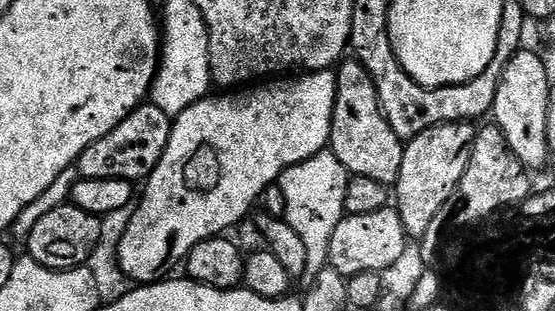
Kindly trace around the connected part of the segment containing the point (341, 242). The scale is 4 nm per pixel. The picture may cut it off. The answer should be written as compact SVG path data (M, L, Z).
M388 204L381 212L368 212L366 216L347 214L335 227L329 240L329 266L349 279L361 272L387 272L403 258L409 239L405 232L405 224L401 220L398 209Z

